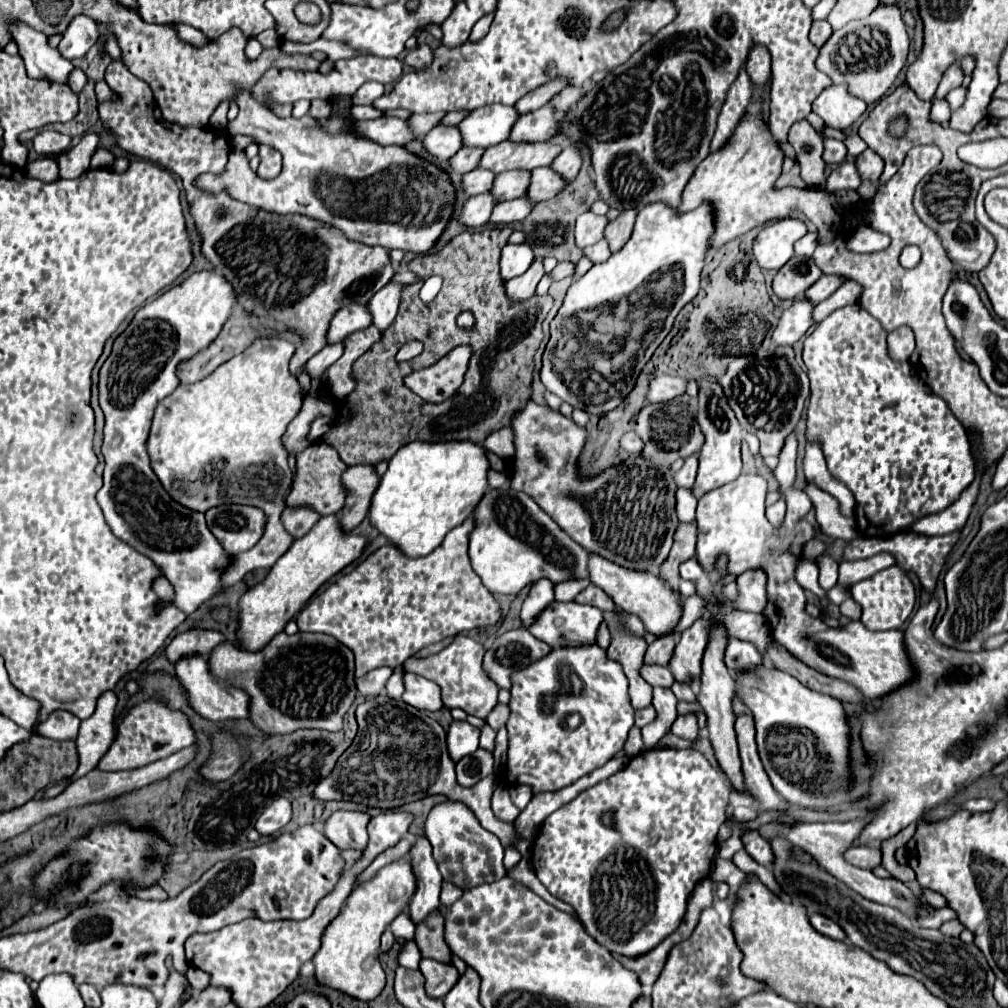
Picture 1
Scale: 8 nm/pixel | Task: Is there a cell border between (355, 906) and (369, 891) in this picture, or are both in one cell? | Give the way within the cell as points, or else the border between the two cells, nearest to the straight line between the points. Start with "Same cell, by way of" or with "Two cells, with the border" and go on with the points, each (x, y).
Same cell, by way of (364, 898)

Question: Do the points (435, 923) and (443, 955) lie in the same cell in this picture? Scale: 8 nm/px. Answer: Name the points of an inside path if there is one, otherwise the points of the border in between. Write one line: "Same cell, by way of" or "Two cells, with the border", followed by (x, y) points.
Same cell, by way of (437, 934)

